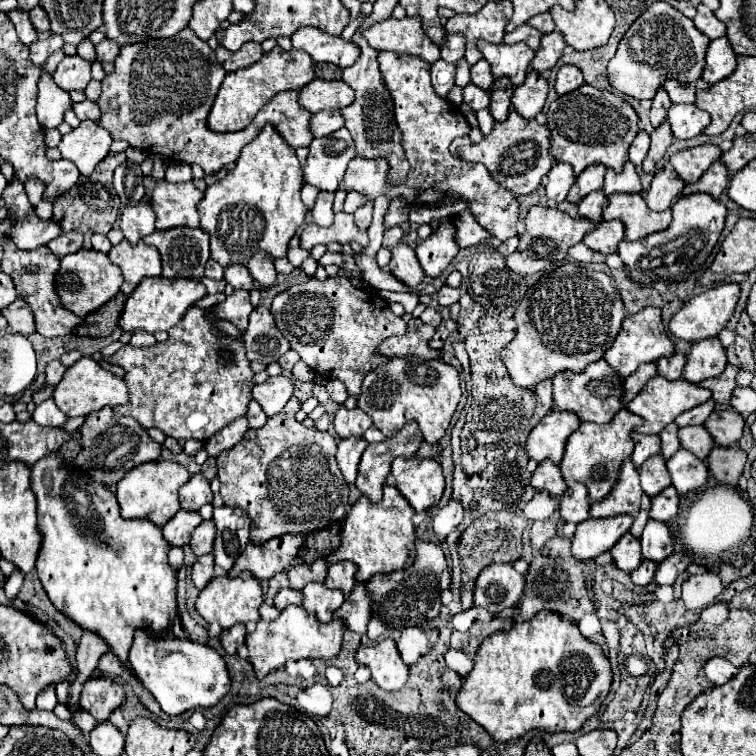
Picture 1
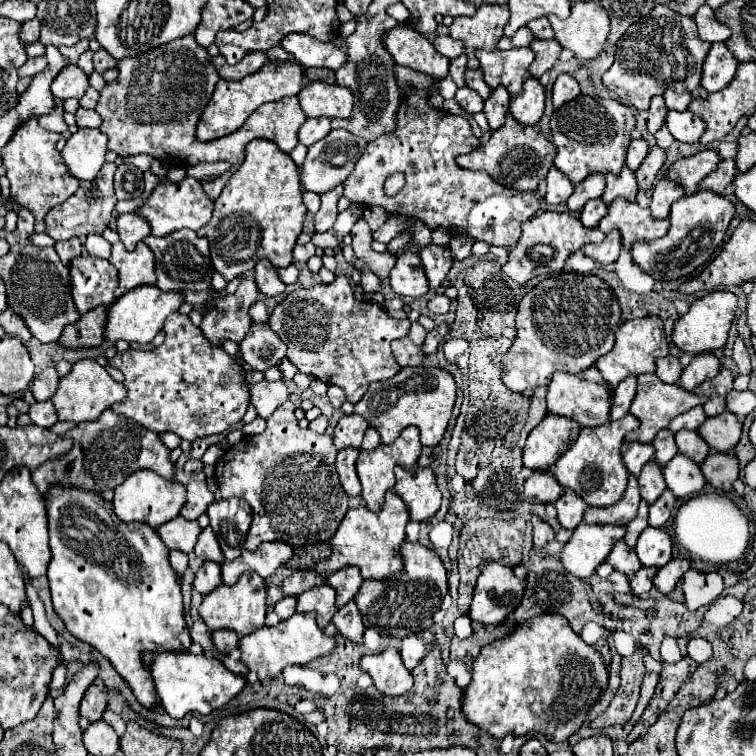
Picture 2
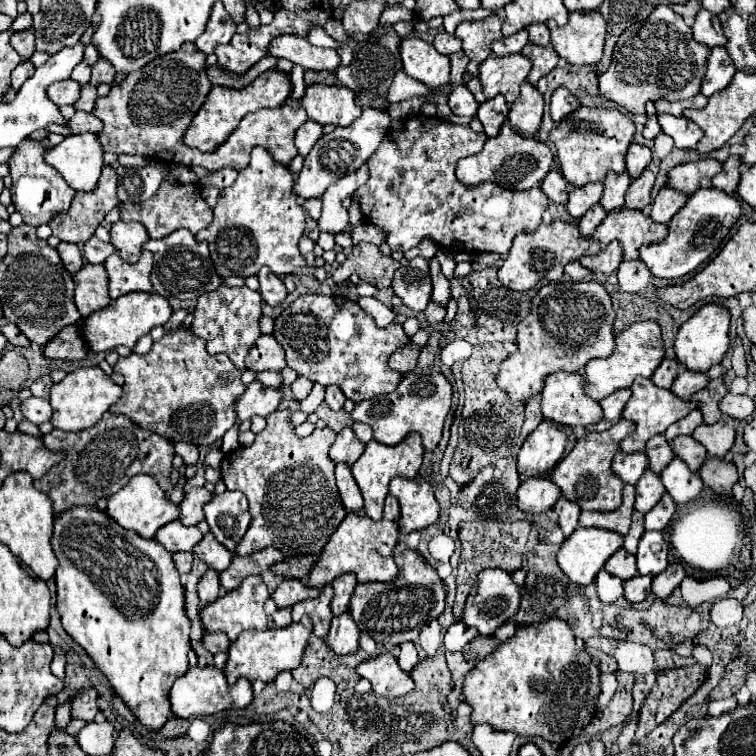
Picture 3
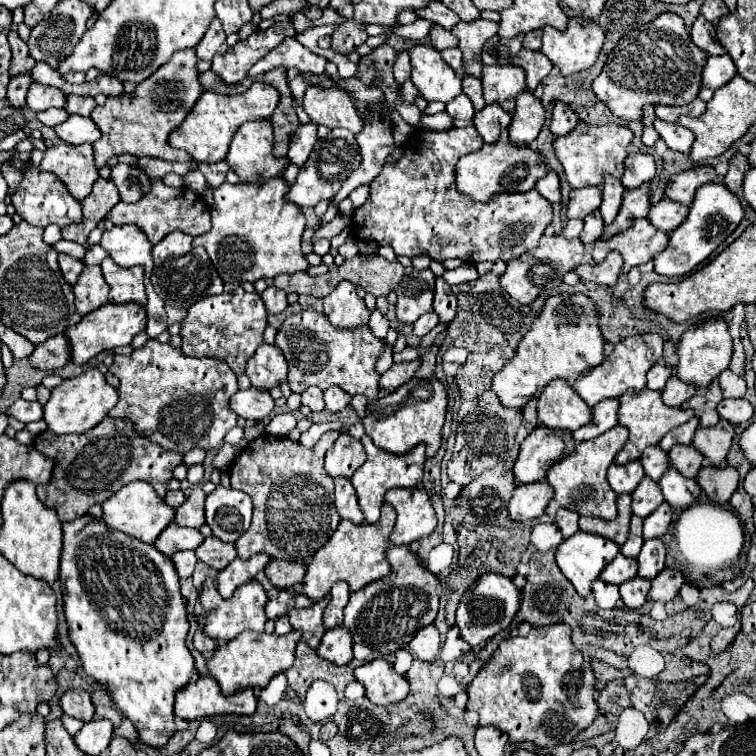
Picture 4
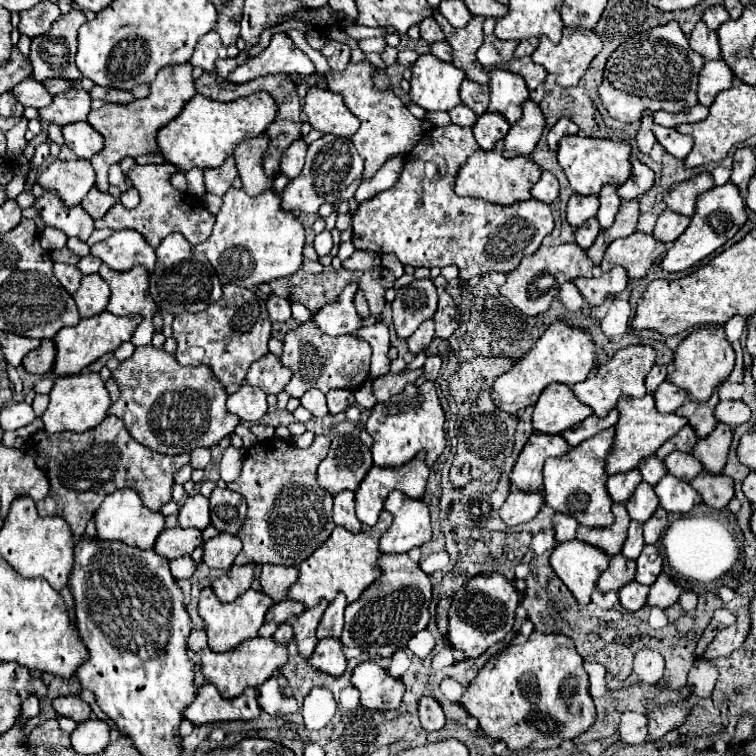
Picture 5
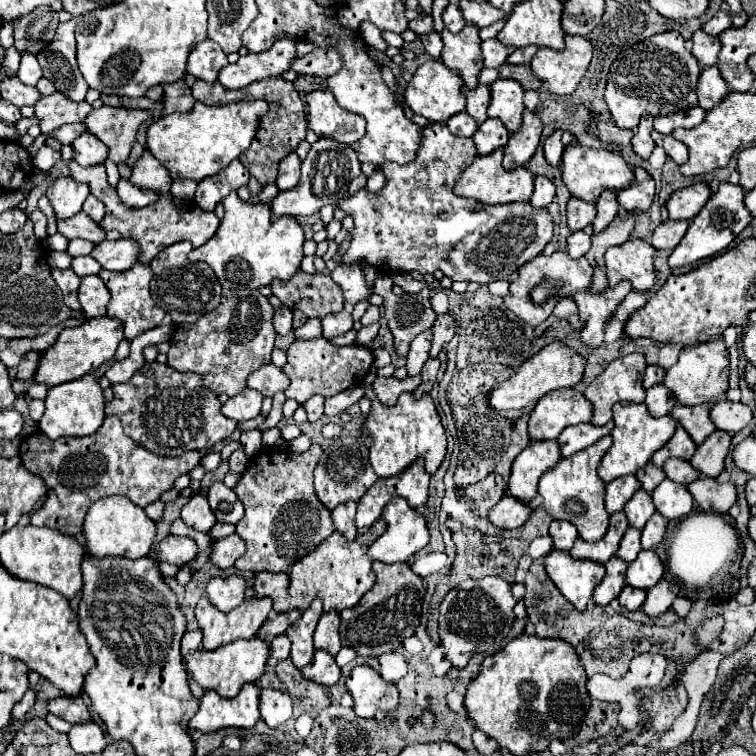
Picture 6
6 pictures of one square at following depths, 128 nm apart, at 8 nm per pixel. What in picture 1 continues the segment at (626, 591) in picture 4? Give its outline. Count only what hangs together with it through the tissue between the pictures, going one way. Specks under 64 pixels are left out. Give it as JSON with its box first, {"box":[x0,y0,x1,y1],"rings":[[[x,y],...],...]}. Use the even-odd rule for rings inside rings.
{"box":[630,560,656,586],"rings":[[[642,560],[642,564],[630,574],[632,576],[632,582],[638,584],[638,586],[646,586],[654,580],[654,572],[656,572],[656,562],[652,560]]]}

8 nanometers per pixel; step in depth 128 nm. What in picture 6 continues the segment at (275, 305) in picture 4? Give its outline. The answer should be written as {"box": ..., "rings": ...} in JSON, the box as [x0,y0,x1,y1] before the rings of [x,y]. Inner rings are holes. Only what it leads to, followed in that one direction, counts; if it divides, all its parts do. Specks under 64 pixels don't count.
{"box":[274,306,292,334],"rings":[[[280,306],[274,310],[274,328],[278,334],[288,334],[292,330],[292,310],[288,306]]]}

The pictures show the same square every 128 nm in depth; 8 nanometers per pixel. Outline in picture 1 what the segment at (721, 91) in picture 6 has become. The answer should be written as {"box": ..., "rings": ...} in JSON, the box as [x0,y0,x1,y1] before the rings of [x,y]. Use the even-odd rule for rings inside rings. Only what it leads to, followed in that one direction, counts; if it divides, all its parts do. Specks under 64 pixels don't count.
{"box":[702,38,736,84],"rings":[[[716,38],[710,42],[706,52],[706,68],[702,72],[702,80],[714,84],[726,76],[730,76],[736,68],[736,54],[728,44],[728,38]]]}

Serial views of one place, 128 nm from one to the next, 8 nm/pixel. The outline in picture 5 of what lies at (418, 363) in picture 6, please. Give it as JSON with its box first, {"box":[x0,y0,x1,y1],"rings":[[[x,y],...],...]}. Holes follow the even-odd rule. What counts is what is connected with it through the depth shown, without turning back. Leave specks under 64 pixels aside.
{"box":[408,320,434,354],"rings":[[[424,320],[418,330],[408,338],[408,348],[412,350],[412,354],[418,354],[418,350],[428,348],[430,342],[434,338],[434,320]]]}

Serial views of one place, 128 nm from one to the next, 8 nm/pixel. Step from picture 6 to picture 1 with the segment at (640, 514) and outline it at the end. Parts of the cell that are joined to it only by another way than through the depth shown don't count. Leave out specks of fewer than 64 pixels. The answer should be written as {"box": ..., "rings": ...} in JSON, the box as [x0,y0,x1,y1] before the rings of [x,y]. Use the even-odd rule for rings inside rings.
{"box":[640,454,672,498],"rings":[[[660,454],[650,456],[640,466],[640,480],[642,480],[642,490],[650,498],[660,494],[664,488],[668,488],[672,482],[670,482],[670,474],[668,474],[668,468],[666,468],[666,460]]]}

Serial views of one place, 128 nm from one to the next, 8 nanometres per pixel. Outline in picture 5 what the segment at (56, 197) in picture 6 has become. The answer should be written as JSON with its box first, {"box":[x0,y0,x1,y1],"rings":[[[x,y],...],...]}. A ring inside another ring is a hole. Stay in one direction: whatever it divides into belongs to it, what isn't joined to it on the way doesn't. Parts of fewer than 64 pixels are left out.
{"box":[38,158,94,206],"rings":[[[56,158],[40,172],[38,184],[46,190],[56,190],[66,206],[78,206],[94,186],[94,168],[90,160],[60,160]]]}

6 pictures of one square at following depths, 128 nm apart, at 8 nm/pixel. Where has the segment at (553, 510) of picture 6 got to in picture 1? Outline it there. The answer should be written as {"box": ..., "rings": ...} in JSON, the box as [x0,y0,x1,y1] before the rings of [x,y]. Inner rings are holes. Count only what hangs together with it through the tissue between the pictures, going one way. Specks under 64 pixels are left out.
{"box":[560,408,642,502],"rings":[[[622,408],[614,418],[612,422],[608,424],[592,424],[592,422],[584,422],[570,438],[568,438],[568,444],[566,444],[566,452],[564,452],[564,458],[560,462],[560,468],[562,468],[562,476],[568,480],[568,478],[574,478],[576,482],[582,482],[586,488],[588,488],[588,496],[592,502],[598,502],[602,500],[610,490],[612,486],[616,484],[616,478],[618,478],[618,470],[620,470],[620,464],[622,460],[630,458],[632,456],[632,448],[634,448],[634,442],[632,442],[632,430],[634,426],[642,424],[642,418],[628,412],[626,408]]]}

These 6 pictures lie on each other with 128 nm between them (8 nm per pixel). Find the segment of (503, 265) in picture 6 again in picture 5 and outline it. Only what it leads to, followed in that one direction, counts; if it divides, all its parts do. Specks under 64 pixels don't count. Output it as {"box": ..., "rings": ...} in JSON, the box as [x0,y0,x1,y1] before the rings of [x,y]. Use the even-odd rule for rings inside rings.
{"box":[314,126,554,336],"rings":[[[444,126],[444,128],[432,128],[424,132],[422,140],[412,148],[412,152],[404,158],[404,168],[398,178],[398,182],[376,194],[374,198],[362,202],[358,210],[352,216],[352,244],[356,250],[370,250],[376,254],[392,252],[400,258],[402,264],[410,264],[414,268],[418,266],[448,266],[456,264],[460,268],[460,278],[468,280],[472,276],[482,276],[488,272],[510,272],[514,270],[520,260],[526,254],[534,254],[544,236],[552,232],[554,218],[548,204],[542,204],[536,198],[514,202],[508,206],[490,204],[478,198],[460,198],[454,192],[454,178],[458,170],[464,166],[466,158],[474,154],[480,146],[474,140],[472,128],[468,126]],[[350,282],[336,300],[330,300],[320,312],[314,314],[316,326],[328,336],[342,336],[352,334],[362,328],[362,316],[354,308],[354,294],[356,294],[356,282]]]}

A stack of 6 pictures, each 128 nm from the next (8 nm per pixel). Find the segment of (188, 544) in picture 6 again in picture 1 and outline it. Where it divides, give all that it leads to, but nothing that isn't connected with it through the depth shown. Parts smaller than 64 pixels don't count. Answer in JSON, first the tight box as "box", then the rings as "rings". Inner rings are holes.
{"box":[162,508,202,546],"rings":[[[180,508],[176,512],[176,516],[170,518],[168,524],[162,528],[162,534],[170,546],[184,546],[190,542],[190,534],[200,522],[202,522],[202,518],[198,512]]]}

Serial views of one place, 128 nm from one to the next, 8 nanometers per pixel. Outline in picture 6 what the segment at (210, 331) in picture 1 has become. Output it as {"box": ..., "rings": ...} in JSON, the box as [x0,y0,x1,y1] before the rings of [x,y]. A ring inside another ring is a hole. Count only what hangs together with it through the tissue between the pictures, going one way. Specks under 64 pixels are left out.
{"box":[106,362,238,456],"rings":[[[146,362],[128,382],[114,384],[114,400],[106,404],[108,416],[122,420],[124,432],[146,450],[160,456],[182,456],[188,450],[210,450],[230,438],[238,422],[224,418],[218,396],[208,390],[200,376],[176,372],[168,364]]]}

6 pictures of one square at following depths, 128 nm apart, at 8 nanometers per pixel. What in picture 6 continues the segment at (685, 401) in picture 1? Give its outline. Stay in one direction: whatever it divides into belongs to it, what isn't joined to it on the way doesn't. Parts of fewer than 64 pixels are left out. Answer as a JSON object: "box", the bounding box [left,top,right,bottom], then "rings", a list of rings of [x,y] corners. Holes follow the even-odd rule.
{"box":[598,402,678,482],"rings":[[[636,402],[616,404],[614,406],[614,422],[616,422],[614,432],[612,432],[614,444],[604,454],[604,458],[598,466],[598,476],[604,482],[610,482],[624,474],[636,474],[636,470],[642,468],[652,458],[652,454],[670,440],[670,436],[674,434],[676,426],[678,426],[678,420],[674,420],[670,414],[654,418],[644,404],[636,404]]]}

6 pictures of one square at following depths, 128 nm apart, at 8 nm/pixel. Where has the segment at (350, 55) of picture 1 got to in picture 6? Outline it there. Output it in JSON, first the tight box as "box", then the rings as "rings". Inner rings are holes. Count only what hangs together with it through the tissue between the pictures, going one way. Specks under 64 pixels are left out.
{"box":[218,40,296,90],"rings":[[[278,40],[272,44],[270,50],[248,54],[240,58],[236,64],[228,64],[220,70],[218,80],[224,88],[236,90],[244,88],[250,82],[264,80],[268,76],[282,76],[290,70],[292,62],[296,60],[296,46],[292,40]]]}

